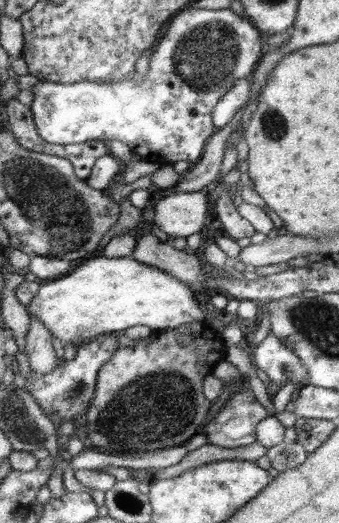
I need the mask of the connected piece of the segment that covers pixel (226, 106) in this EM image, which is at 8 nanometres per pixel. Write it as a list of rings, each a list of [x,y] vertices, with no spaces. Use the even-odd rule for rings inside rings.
[[[239,79],[233,84],[231,90],[221,97],[212,111],[213,124],[218,130],[227,127],[239,109],[250,102],[251,87],[249,84],[247,79]]]

